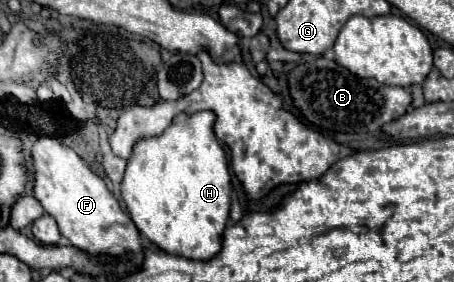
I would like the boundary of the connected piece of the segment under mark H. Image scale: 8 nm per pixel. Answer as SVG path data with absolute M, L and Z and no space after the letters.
M209 110L193 116L181 114L161 136L139 140L121 184L123 202L137 230L163 252L173 252L175 256L185 256L189 260L209 260L209 256L215 256L221 250L225 224L229 222L231 174L225 150L213 134L213 120L215 114Z

